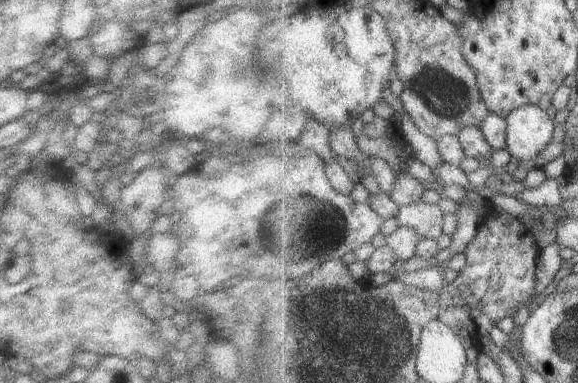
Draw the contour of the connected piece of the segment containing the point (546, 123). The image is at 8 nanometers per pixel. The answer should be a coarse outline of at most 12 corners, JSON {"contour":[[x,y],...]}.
{"contour":[[526,105],[505,119],[506,149],[520,162],[538,157],[555,119]]}

